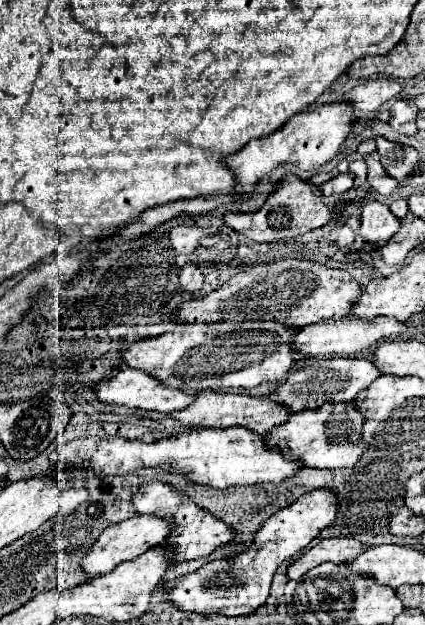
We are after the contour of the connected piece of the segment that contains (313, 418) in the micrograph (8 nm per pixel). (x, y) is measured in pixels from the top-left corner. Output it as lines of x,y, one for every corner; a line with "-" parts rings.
353,402
323,404
317,410
289,414
287,422
275,426
275,430
265,436
265,444
273,450
279,450
285,458
297,460
307,468
351,468
367,450
367,444
361,438
361,426
363,414
355,410

